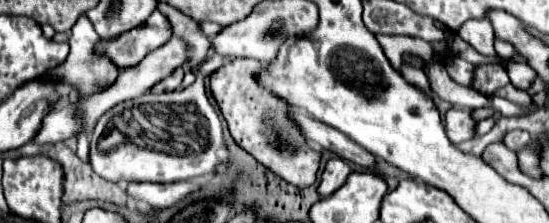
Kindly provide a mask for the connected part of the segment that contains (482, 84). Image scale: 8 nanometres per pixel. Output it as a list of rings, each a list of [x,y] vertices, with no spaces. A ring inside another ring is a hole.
[[[485,64],[475,67],[472,88],[483,95],[492,95],[496,89],[506,87],[508,83],[508,73],[500,65]]]

